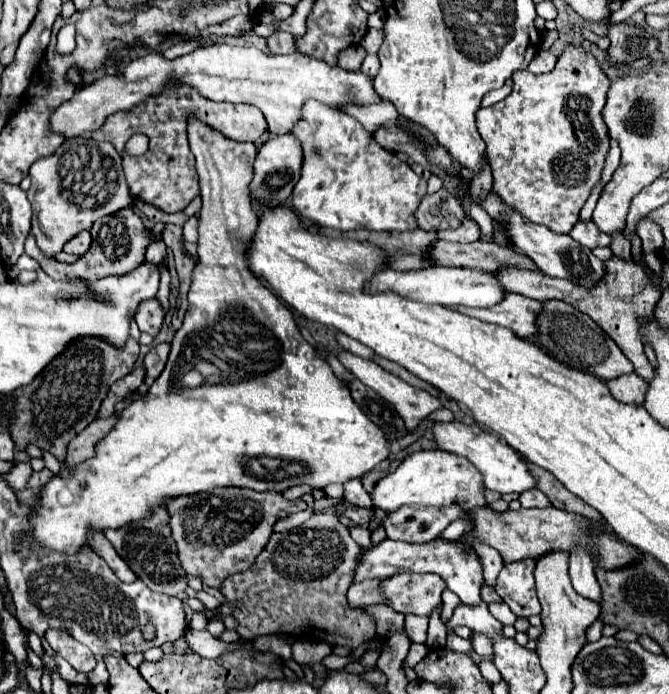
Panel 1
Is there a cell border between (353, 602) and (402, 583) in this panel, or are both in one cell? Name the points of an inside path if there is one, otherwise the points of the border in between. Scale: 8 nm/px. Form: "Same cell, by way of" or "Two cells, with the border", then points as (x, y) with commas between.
Two cells, with the border (381, 581), (379, 589), (380, 592), (383, 594), (383, 597), (385, 598), (385, 603)

